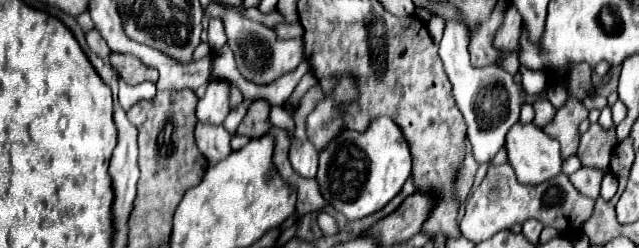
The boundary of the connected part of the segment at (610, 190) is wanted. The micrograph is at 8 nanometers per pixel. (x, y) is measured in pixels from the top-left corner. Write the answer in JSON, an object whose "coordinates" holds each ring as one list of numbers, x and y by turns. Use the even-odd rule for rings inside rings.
{"coordinates":[[610,172,605,175,601,183,600,197,604,200,610,200,617,192,618,181]]}

